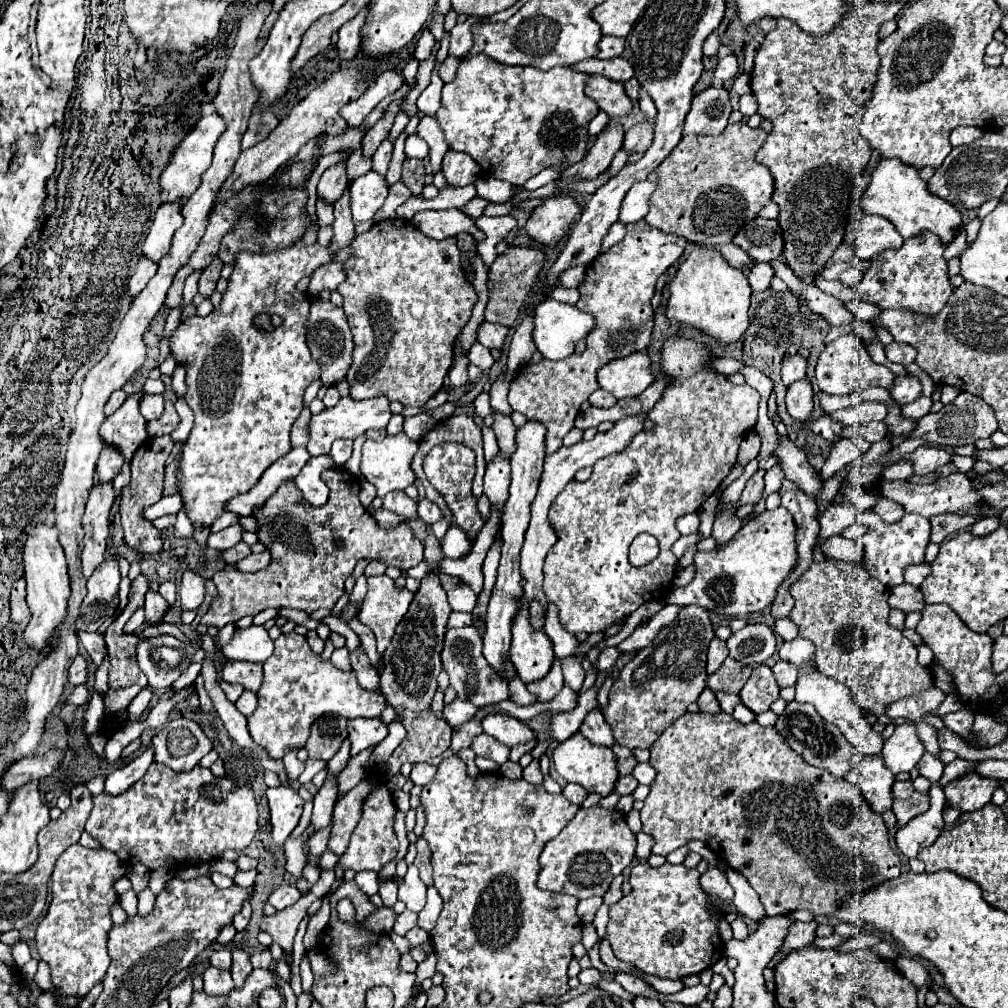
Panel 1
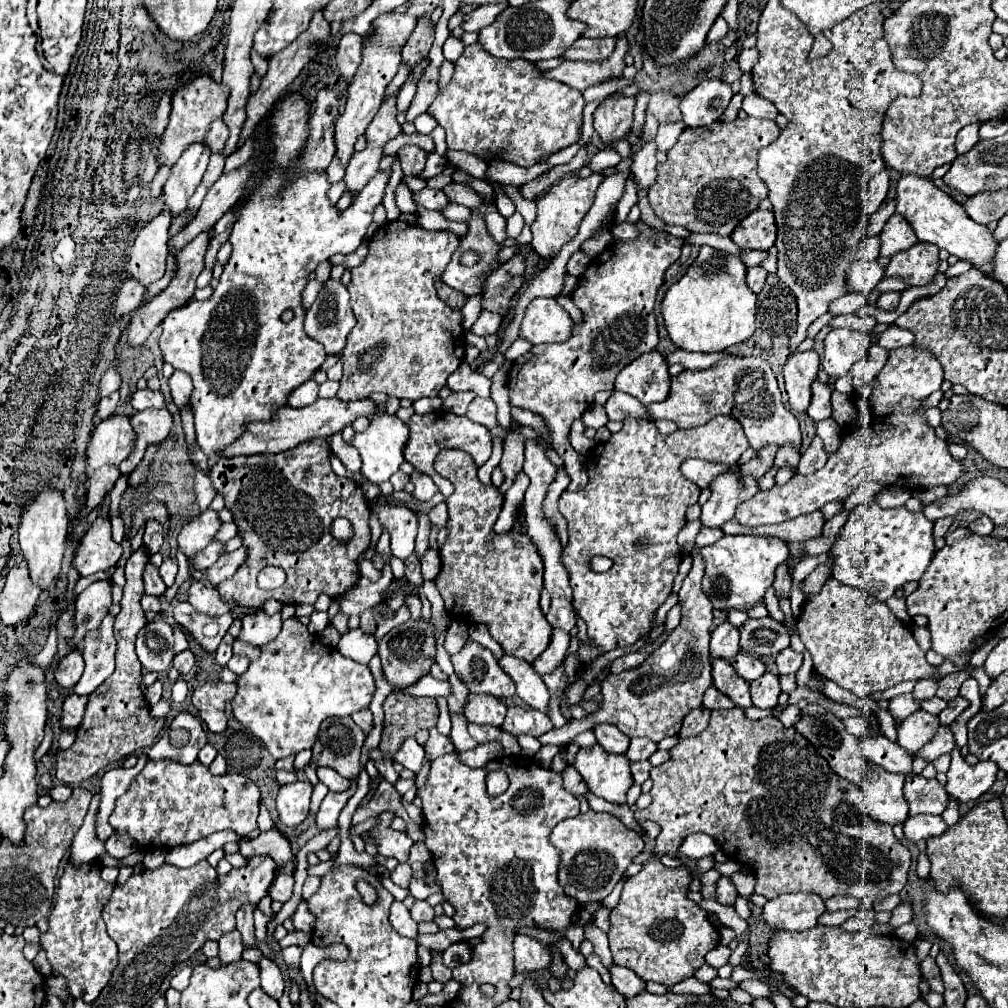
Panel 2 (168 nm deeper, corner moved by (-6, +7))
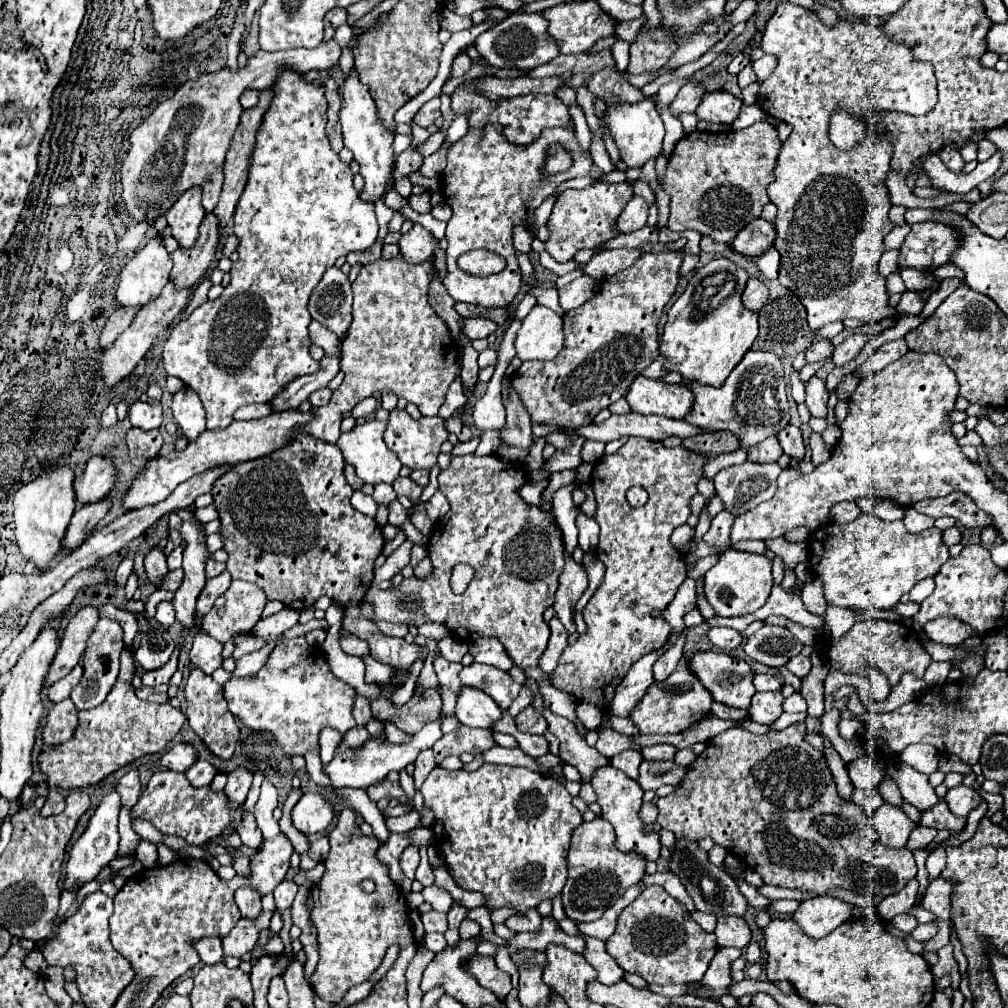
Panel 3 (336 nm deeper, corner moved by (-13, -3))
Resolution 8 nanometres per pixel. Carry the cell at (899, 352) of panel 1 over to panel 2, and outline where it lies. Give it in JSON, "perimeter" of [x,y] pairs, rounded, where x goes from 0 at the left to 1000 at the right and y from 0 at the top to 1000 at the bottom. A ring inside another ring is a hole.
{"perimeter":[[[881,323],[873,333],[871,333],[871,341],[879,347],[889,347],[895,343],[905,343],[907,341],[907,331],[903,331],[901,327],[895,327],[891,323]]]}

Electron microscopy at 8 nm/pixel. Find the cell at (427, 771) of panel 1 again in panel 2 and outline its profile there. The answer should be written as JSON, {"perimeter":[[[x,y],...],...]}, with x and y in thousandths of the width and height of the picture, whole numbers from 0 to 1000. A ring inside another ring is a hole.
{"perimeter":[[[403,732],[399,742],[391,750],[391,756],[397,756],[401,762],[409,764],[411,768],[417,766],[419,754],[421,754],[421,742],[413,736],[413,732]]]}

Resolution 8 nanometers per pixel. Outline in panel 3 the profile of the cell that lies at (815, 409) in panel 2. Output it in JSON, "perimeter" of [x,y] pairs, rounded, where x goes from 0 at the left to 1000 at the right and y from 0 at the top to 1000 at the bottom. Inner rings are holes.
{"perimeter":[[[807,373],[803,379],[801,379],[801,385],[799,385],[799,403],[803,405],[805,413],[811,413],[811,415],[818,415],[820,411],[820,397],[822,397],[822,391],[818,387],[818,379],[813,377],[811,373]]]}

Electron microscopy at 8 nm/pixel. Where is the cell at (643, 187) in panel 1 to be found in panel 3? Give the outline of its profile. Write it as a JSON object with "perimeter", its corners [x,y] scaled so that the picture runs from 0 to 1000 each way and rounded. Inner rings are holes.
{"perimeter":[[[638,97],[636,101],[630,101],[630,103],[624,103],[624,101],[602,103],[602,107],[598,111],[598,121],[602,123],[606,135],[616,151],[616,159],[624,167],[638,165],[646,155],[656,153],[660,127],[658,127],[658,121],[656,121],[652,109],[650,109],[650,103],[644,97]]]}

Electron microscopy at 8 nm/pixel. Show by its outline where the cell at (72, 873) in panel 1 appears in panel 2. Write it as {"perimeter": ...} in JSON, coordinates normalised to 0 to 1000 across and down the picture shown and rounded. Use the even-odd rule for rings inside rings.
{"perimeter":[[[97,851],[79,859],[65,855],[56,885],[56,897],[48,911],[48,923],[42,927],[42,940],[52,956],[52,966],[63,968],[69,986],[73,990],[81,990],[83,994],[93,994],[97,990],[117,956],[115,935],[107,929],[101,913],[101,901],[105,899],[105,893],[109,893],[111,883],[113,877],[99,871]]]}

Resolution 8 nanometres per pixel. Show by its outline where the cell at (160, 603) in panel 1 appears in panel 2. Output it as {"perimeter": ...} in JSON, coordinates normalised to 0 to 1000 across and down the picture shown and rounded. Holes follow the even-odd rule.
{"perimeter":[[[147,560],[143,565],[143,581],[145,581],[145,589],[155,593],[159,593],[165,585],[165,579],[161,577],[161,573],[157,571],[157,565],[151,560]]]}

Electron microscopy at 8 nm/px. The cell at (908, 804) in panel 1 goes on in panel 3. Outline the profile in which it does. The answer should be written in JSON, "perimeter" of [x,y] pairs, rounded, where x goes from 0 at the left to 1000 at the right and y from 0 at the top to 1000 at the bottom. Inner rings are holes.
{"perimeter":[[[934,794],[928,802],[914,806],[914,819],[924,819],[928,823],[941,823],[941,825],[953,825],[957,821],[957,812],[947,810],[939,798]]]}

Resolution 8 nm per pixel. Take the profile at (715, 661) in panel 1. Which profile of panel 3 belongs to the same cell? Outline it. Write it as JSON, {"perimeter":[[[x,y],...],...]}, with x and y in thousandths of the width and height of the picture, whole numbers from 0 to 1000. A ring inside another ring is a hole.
{"perimeter":[[[705,623],[701,629],[703,637],[715,645],[727,645],[735,639],[735,629],[725,623]]]}

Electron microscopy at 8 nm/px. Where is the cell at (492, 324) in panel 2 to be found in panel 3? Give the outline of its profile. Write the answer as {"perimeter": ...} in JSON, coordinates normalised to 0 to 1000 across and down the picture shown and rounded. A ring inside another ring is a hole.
{"perimeter":[[[461,315],[461,319],[459,319],[459,329],[465,337],[483,335],[491,327],[493,327],[493,321],[485,319],[483,315]]]}

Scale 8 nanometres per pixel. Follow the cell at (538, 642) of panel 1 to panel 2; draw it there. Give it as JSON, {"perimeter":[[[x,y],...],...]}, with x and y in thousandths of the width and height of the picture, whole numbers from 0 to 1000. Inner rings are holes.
{"perimeter":[[[452,444],[437,446],[431,456],[431,466],[450,480],[450,490],[442,496],[444,510],[446,510],[442,524],[446,526],[446,532],[437,546],[438,563],[431,575],[435,587],[440,593],[442,603],[448,609],[452,607],[452,609],[464,611],[466,617],[484,619],[488,633],[500,643],[502,649],[510,649],[528,659],[542,645],[542,639],[546,639],[546,627],[548,627],[548,621],[540,613],[536,599],[534,599],[540,562],[538,562],[538,554],[532,542],[522,530],[512,530],[512,528],[492,530],[490,528],[490,518],[498,504],[498,492],[494,490],[492,484],[484,484],[474,476],[472,472],[474,464],[464,448],[458,448]]]}

